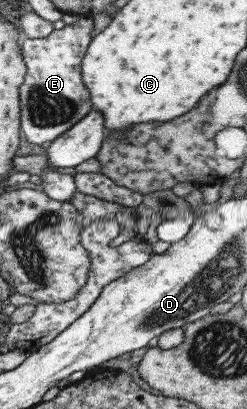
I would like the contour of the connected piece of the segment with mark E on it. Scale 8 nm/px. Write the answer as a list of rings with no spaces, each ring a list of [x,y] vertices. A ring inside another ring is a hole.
[[[79,16],[74,25],[52,29],[45,37],[27,38],[21,43],[20,51],[26,72],[19,87],[19,131],[29,143],[41,145],[45,141],[53,141],[92,109],[80,73],[80,61],[91,41],[92,29],[93,19]]]

